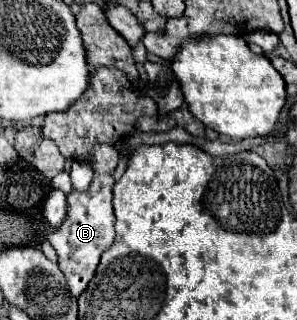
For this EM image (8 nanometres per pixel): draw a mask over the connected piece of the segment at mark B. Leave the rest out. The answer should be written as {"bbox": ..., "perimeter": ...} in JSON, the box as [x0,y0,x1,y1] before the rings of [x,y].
{"bbox":[48,144,120,296],"perimeter":[[[96,144],[92,148],[92,170],[94,178],[90,182],[88,190],[72,190],[66,196],[68,202],[68,212],[66,220],[62,222],[60,228],[48,232],[48,242],[58,254],[58,266],[66,276],[68,288],[74,296],[80,296],[82,290],[86,290],[90,278],[96,272],[96,266],[100,262],[102,252],[110,242],[114,240],[114,210],[112,210],[112,184],[114,184],[114,168],[120,160],[120,152],[114,146],[102,146]]]}

